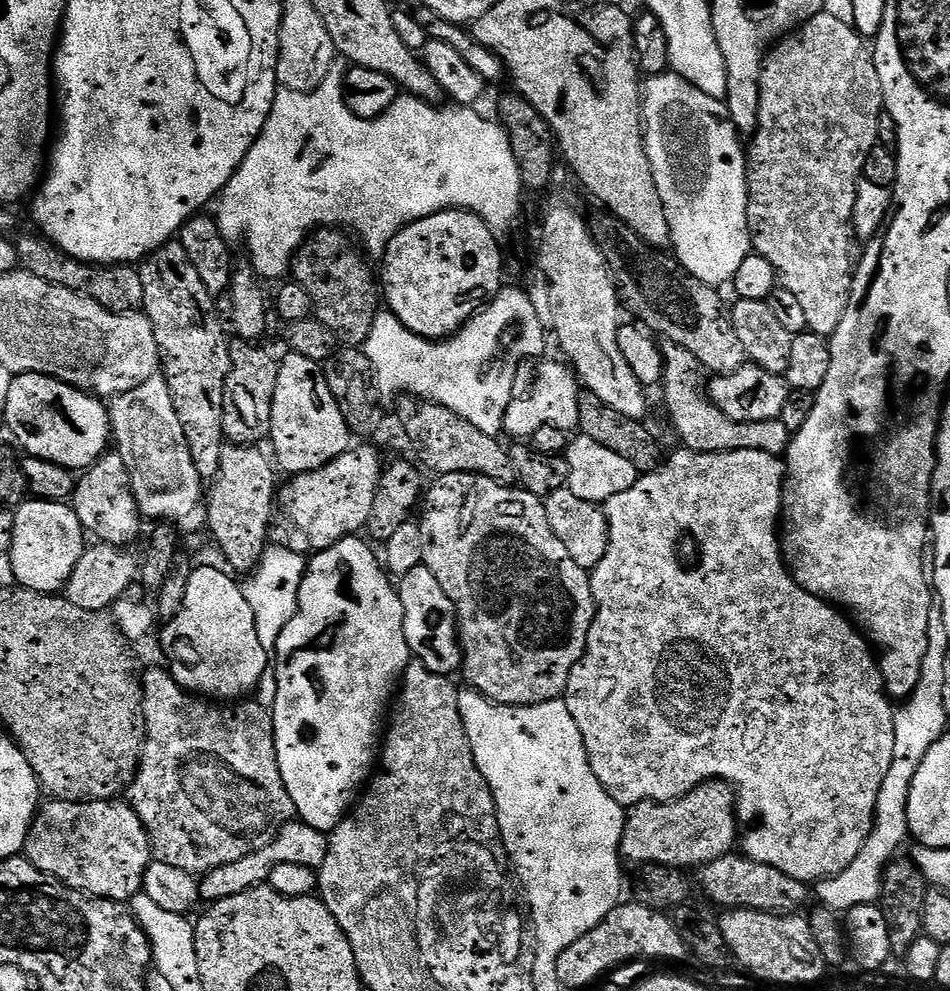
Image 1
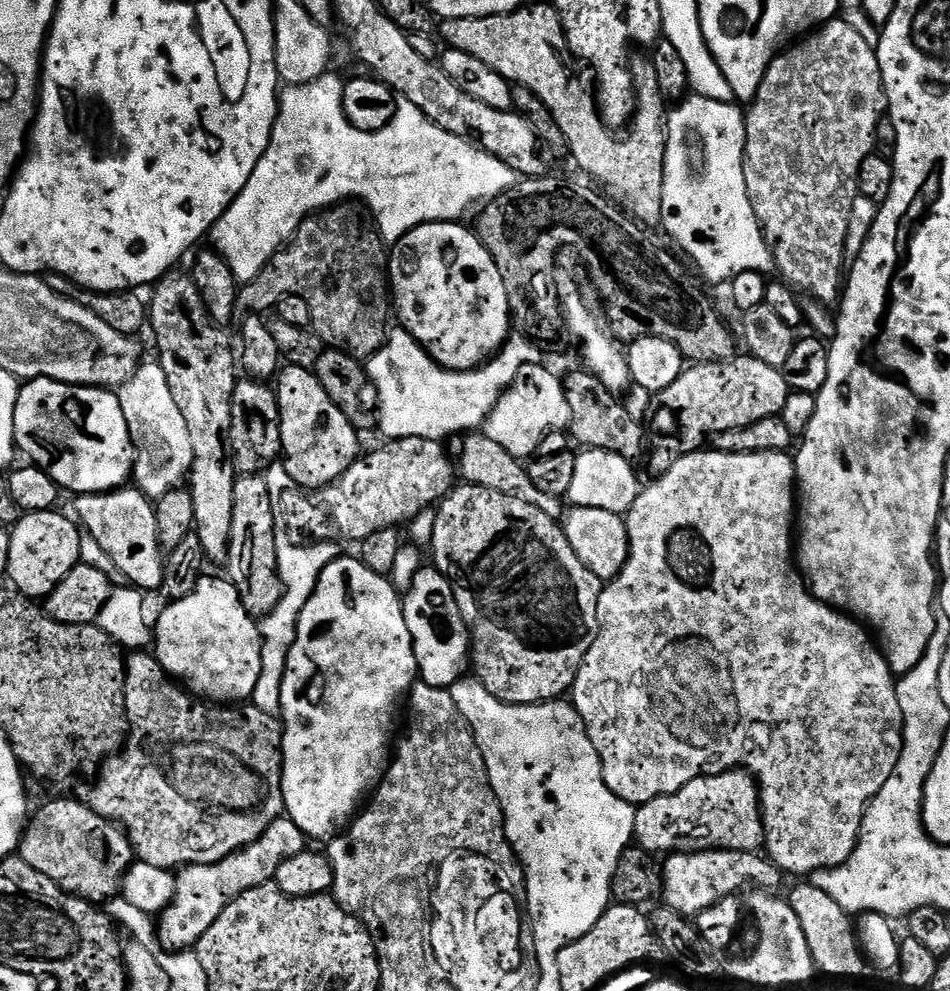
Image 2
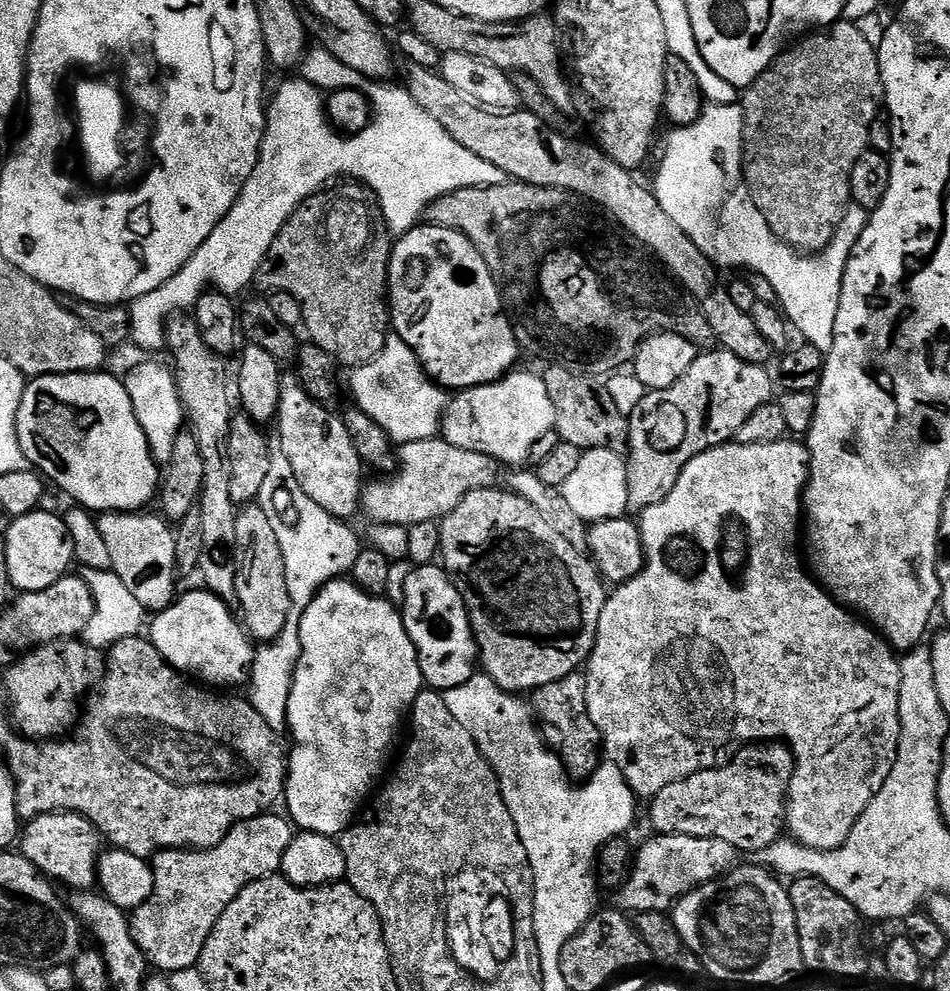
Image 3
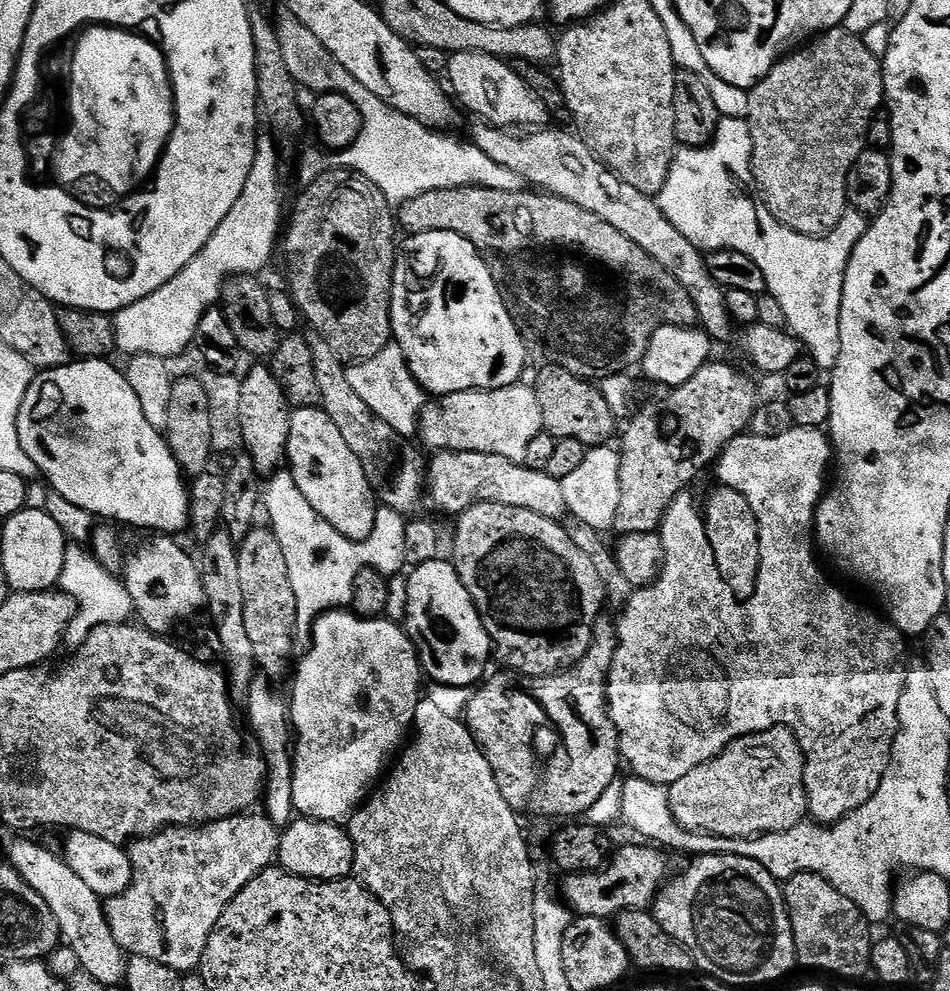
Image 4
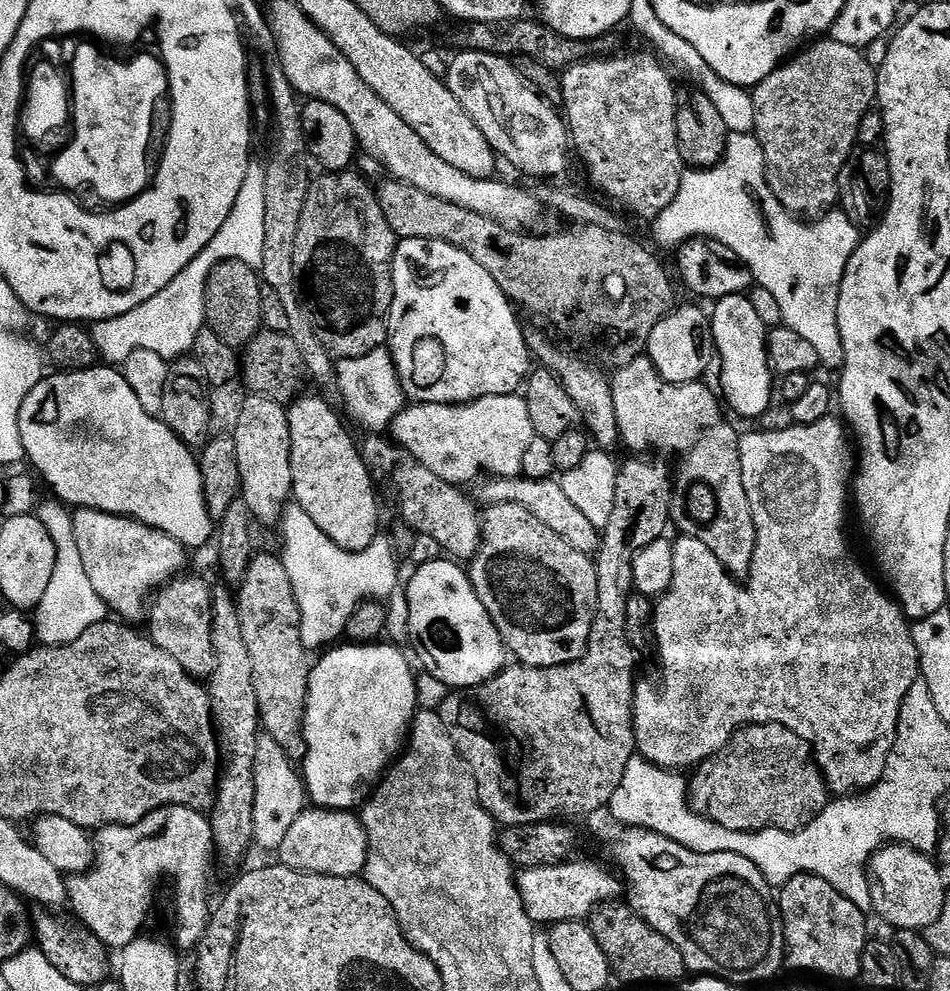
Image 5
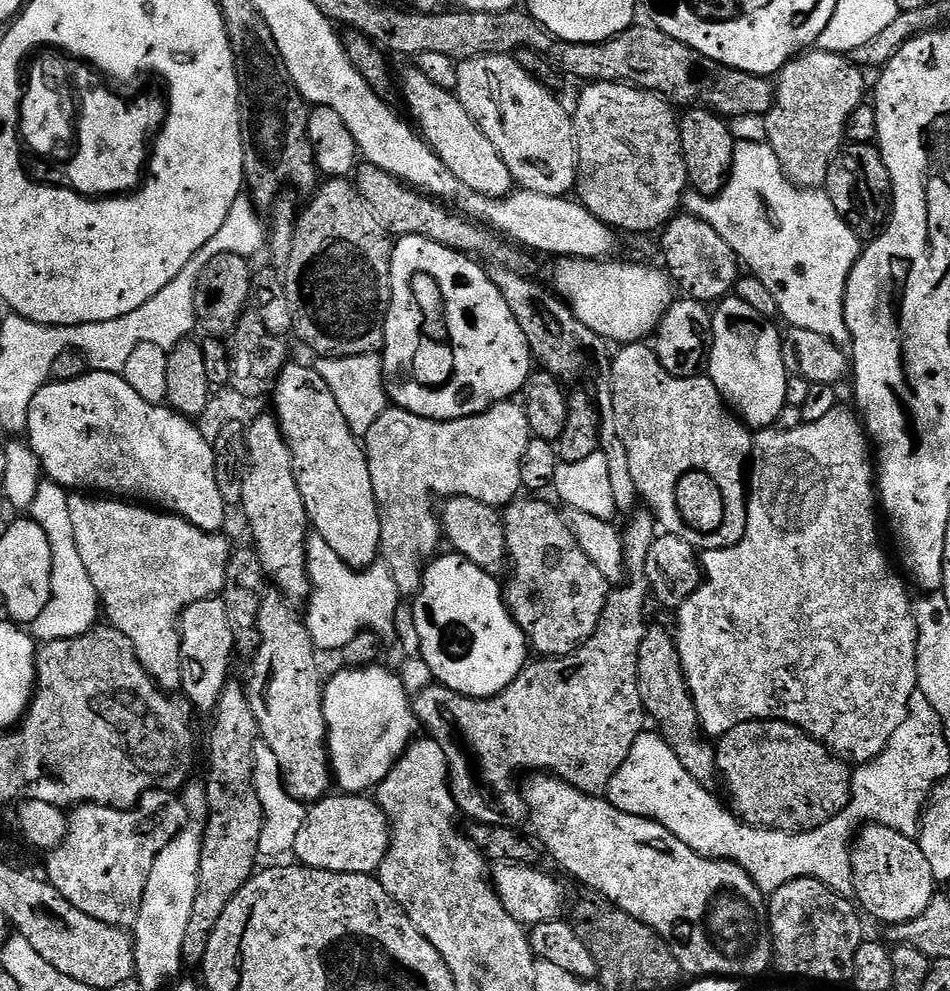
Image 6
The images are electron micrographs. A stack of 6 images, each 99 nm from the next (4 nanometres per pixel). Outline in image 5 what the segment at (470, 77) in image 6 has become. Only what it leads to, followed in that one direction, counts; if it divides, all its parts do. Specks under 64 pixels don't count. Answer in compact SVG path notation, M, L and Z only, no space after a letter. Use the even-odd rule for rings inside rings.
M467 50L457 53L448 60L448 89L474 118L474 126L486 134L486 142L497 157L528 176L560 175L568 162L570 133L557 105L539 96L534 86L514 70L511 59Z

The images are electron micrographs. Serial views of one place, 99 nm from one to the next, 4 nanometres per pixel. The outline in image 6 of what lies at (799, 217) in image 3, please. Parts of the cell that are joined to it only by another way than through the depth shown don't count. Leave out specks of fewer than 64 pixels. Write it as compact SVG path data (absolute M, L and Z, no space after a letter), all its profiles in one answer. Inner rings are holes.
M808 50L789 60L775 77L772 108L764 116L768 135L766 142L778 158L784 175L796 187L824 188L830 162L834 162L834 158L846 143L850 114L854 114L854 110L858 110L858 106L865 103L863 75L865 76L865 73L853 64L847 55Z

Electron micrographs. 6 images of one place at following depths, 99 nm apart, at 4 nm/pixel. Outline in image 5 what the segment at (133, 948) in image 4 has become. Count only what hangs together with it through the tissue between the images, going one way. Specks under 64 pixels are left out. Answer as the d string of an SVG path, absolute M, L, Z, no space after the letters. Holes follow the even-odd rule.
M166 806L146 814L137 824L115 824L99 829L95 833L96 863L87 872L67 877L68 898L71 907L76 907L79 920L93 936L109 950L125 948L130 942L139 940L145 931L144 923L152 912L156 900L156 887L165 876L172 880L172 892L176 895L176 940L177 949L199 949L200 941L208 933L208 925L214 911L213 901L208 901L208 867L214 857L212 822L205 813L186 806Z

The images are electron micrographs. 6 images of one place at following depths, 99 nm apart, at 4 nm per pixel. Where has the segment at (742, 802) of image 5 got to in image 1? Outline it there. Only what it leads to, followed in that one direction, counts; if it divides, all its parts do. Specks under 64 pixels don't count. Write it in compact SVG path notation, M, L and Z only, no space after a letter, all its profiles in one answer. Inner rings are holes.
M709 782L671 804L653 803L651 806L637 807L627 817L620 854L627 863L629 860L639 866L700 870L706 864L733 855L735 848L732 847L735 844L737 847L735 791L723 782Z

